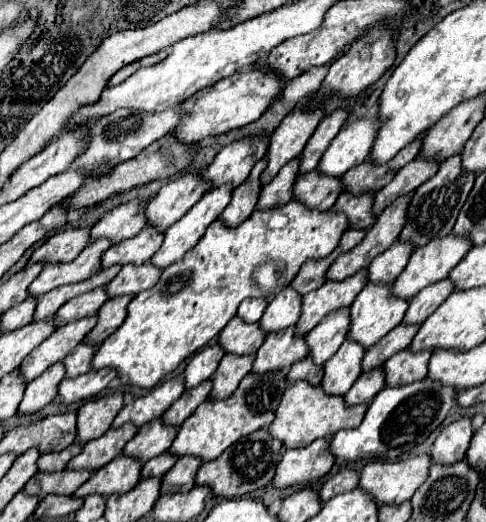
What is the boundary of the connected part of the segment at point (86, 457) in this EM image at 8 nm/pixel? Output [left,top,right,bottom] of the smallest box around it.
[68,424,138,472]

